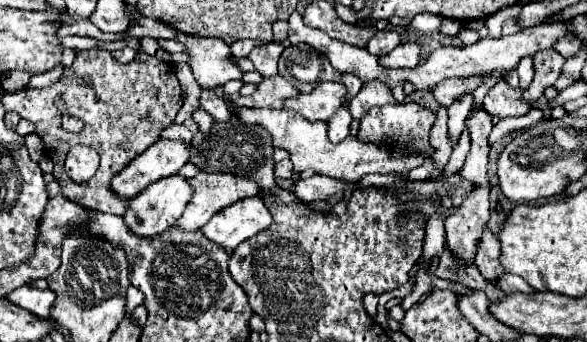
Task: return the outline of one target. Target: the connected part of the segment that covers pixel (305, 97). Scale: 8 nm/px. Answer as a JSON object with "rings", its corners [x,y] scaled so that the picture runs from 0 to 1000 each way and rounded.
{"rings":[[[549,240],[525,275],[508,275],[484,292],[484,316],[508,327],[525,357],[559,351],[579,310],[589,275],[589,251],[579,240]]]}

